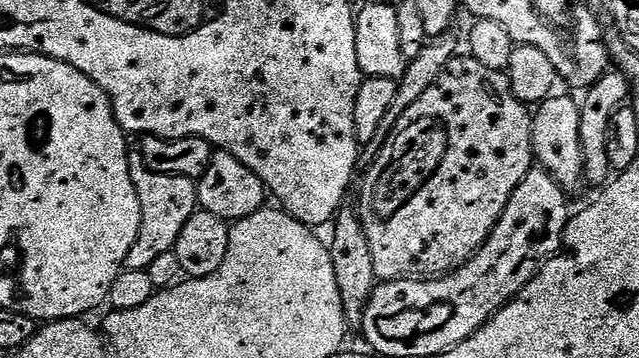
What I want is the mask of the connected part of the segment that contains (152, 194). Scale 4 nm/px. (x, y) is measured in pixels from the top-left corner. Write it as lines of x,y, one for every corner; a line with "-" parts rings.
140,152
130,153
129,171
131,172
131,184
135,184
135,192
139,196
141,223
139,224
139,236
135,240
131,252
127,252
125,269
148,270
151,260
163,256
163,252
174,249
183,226
199,210
197,183
194,179
182,174
155,172
143,160

